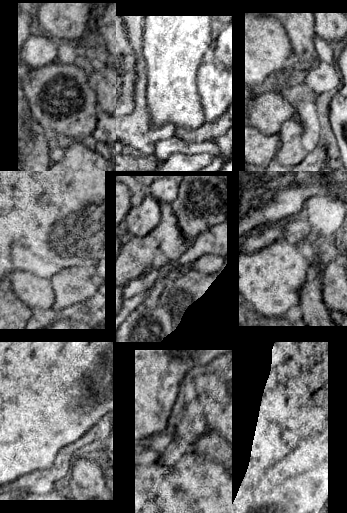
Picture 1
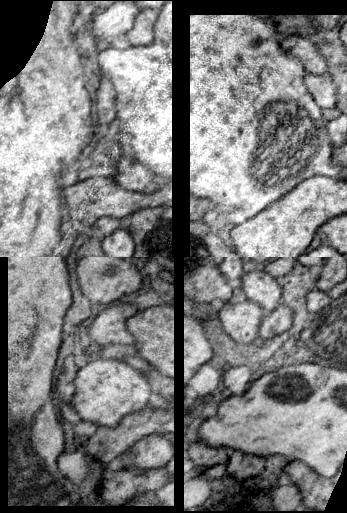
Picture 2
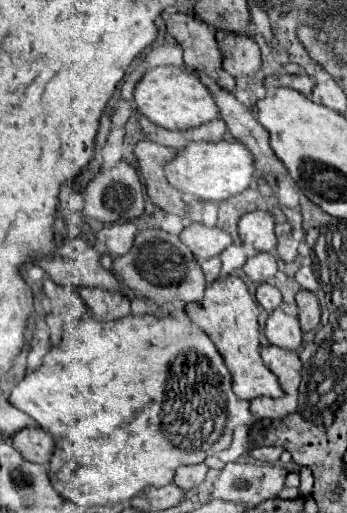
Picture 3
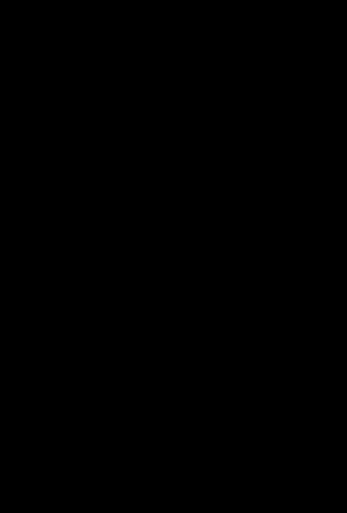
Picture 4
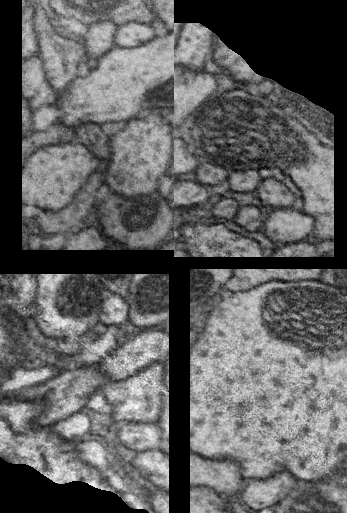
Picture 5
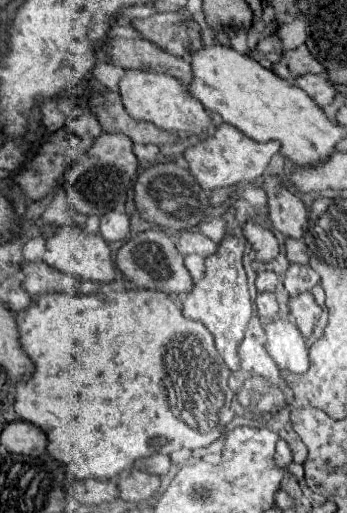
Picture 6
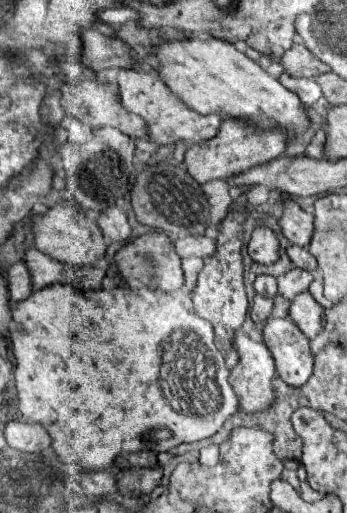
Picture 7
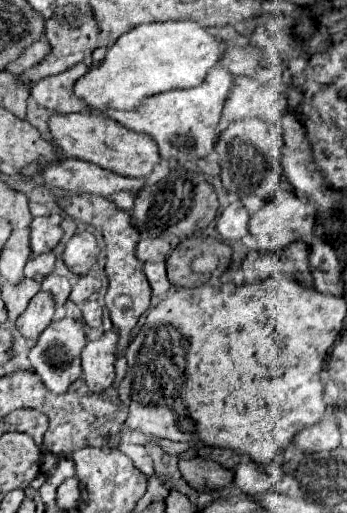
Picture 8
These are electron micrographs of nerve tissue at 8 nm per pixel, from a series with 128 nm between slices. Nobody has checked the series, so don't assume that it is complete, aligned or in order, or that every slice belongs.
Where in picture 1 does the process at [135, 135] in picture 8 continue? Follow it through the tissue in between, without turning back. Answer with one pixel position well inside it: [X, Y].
[249, 48]

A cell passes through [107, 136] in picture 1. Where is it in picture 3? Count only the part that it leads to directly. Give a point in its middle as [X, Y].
[210, 269]

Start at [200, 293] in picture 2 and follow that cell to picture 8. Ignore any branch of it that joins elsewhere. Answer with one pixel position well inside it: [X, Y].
[149, 250]

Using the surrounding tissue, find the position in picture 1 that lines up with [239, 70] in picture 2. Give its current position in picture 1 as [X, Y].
[10, 214]

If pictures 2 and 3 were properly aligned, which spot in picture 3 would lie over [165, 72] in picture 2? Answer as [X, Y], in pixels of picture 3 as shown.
[78, 416]

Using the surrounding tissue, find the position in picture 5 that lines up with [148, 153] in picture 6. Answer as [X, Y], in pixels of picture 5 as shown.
[93, 217]

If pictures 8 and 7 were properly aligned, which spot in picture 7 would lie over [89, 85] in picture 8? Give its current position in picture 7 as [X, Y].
[257, 85]

